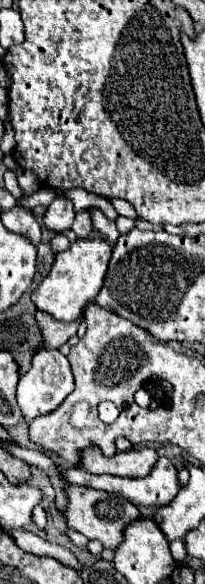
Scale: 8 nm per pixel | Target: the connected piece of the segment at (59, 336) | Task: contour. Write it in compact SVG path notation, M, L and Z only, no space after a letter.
M36 309L34 315L38 329L42 331L42 345L36 349L38 351L52 351L52 349L60 349L72 335L76 335L78 323L82 321L82 317L74 323L66 323L66 321L56 321L54 317L46 315L46 311Z

